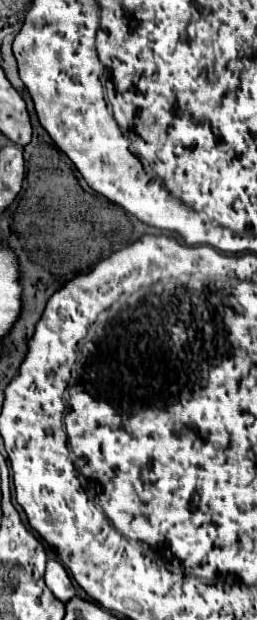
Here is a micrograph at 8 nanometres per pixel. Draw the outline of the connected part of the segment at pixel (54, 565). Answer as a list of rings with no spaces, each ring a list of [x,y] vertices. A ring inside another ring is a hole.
[[[49,560],[47,562],[45,584],[55,594],[55,598],[59,598],[61,602],[67,602],[67,600],[71,600],[71,596],[75,596],[73,582],[71,582],[71,578],[69,578],[69,574],[63,568],[61,562],[55,562],[55,560]]]

